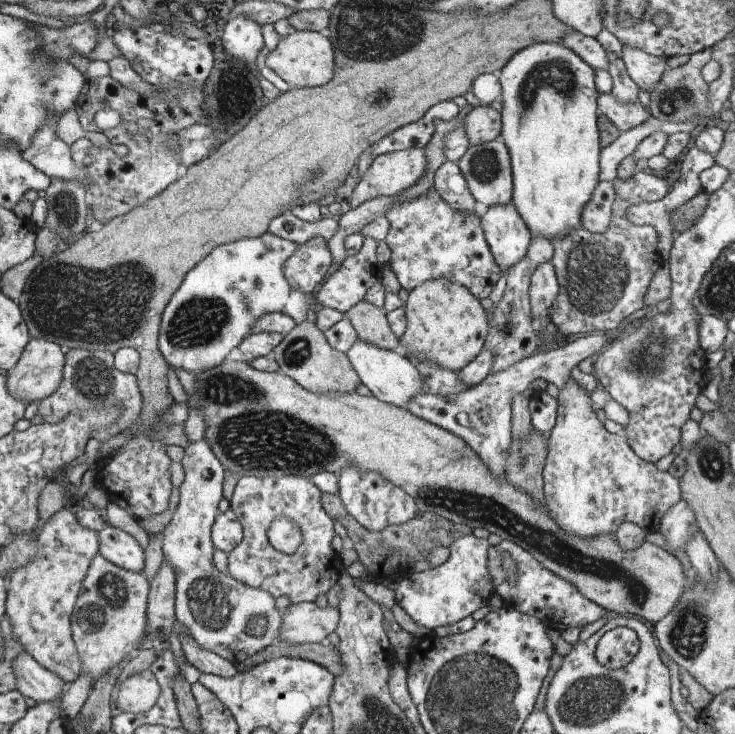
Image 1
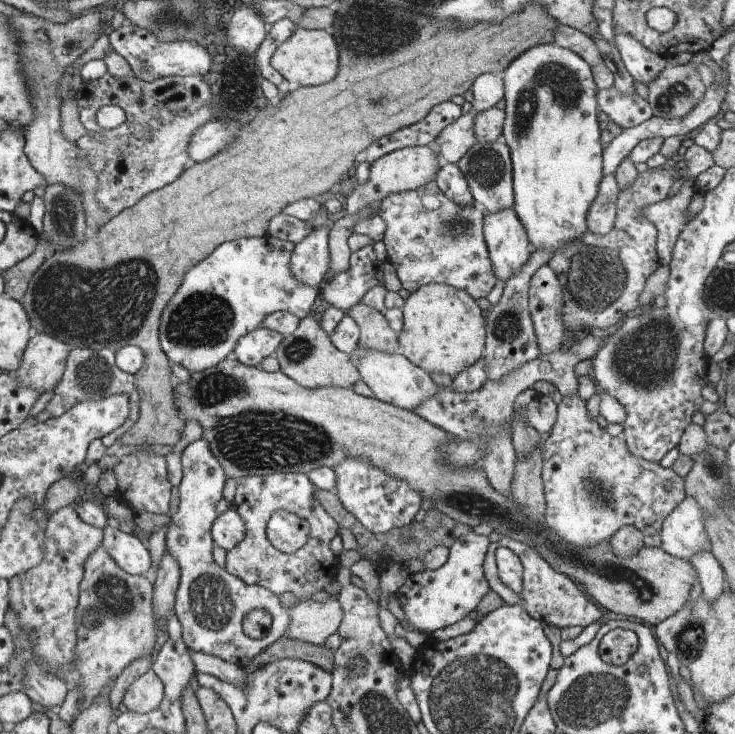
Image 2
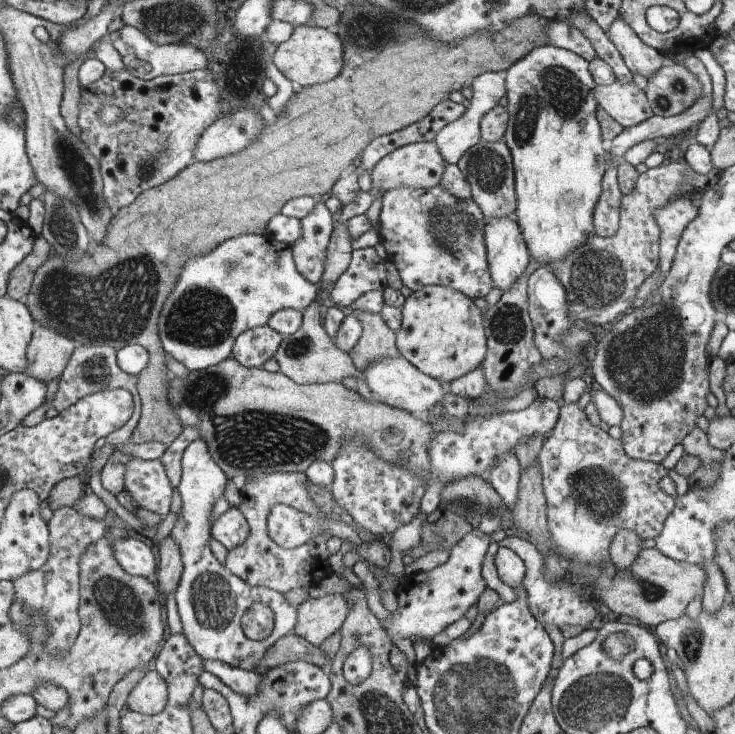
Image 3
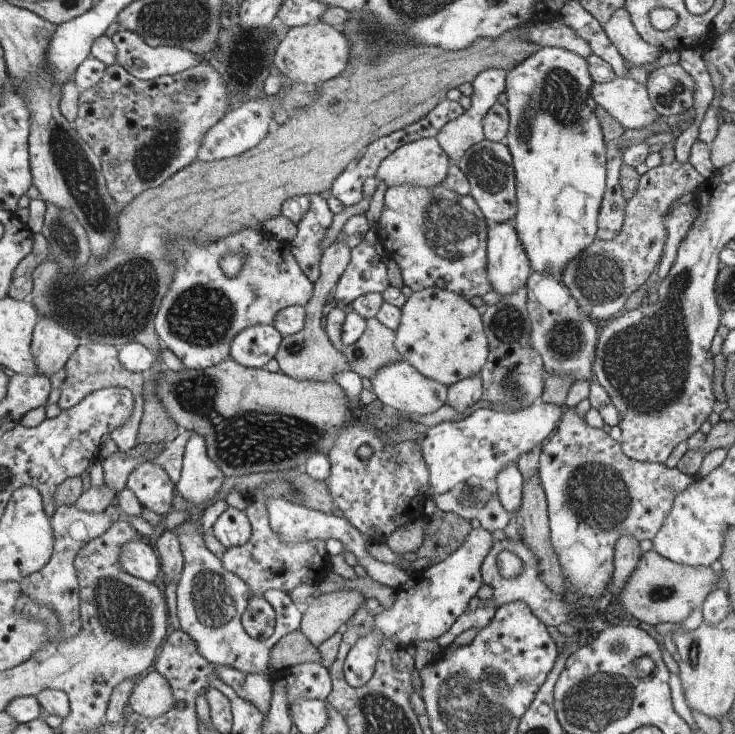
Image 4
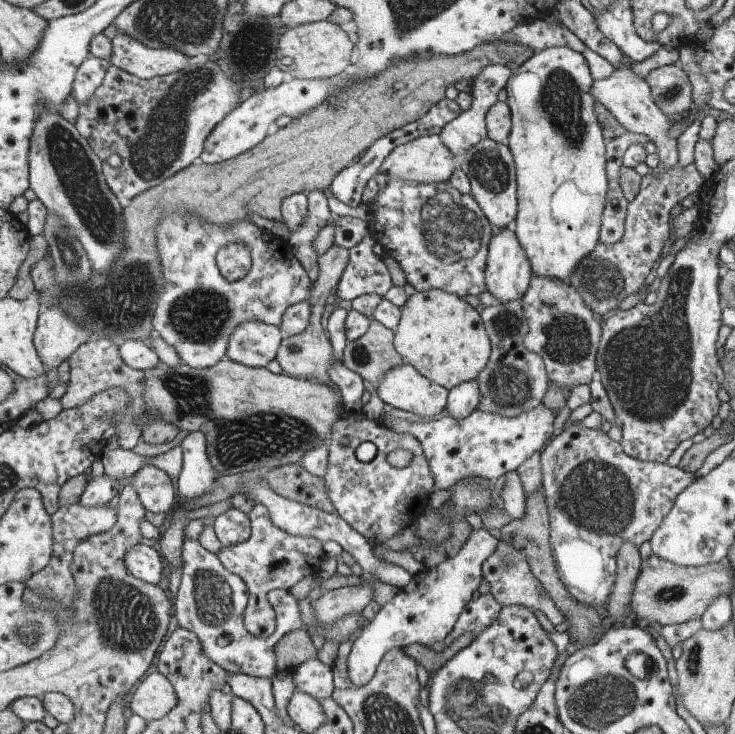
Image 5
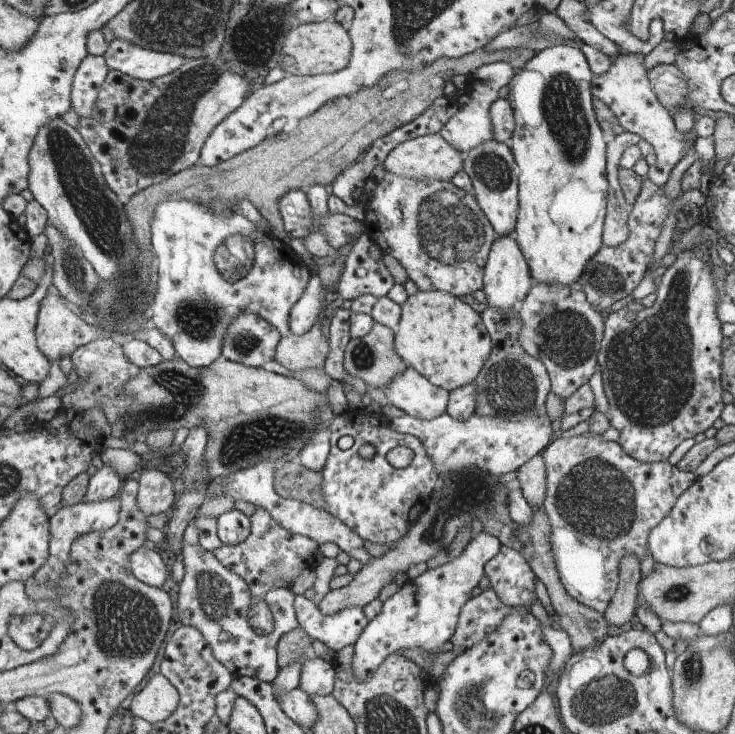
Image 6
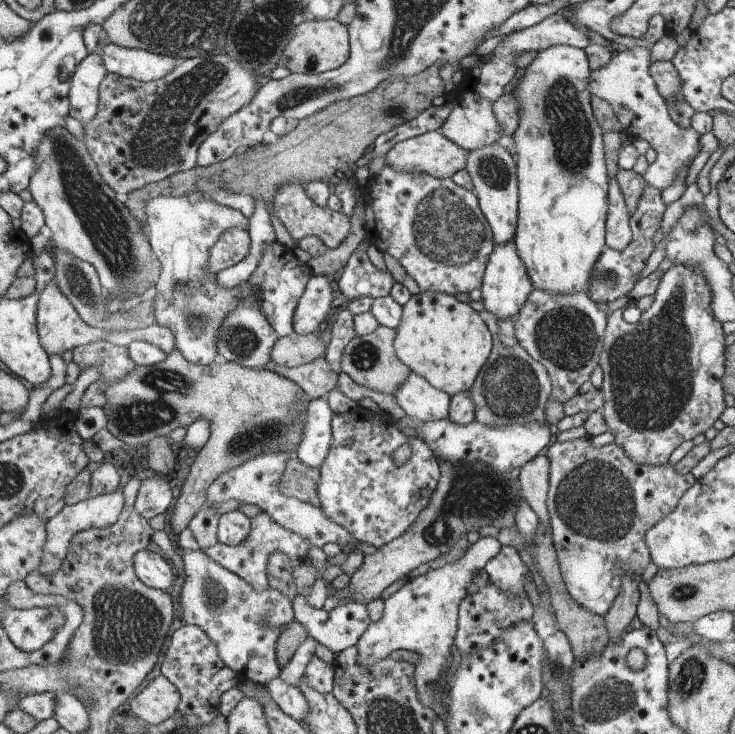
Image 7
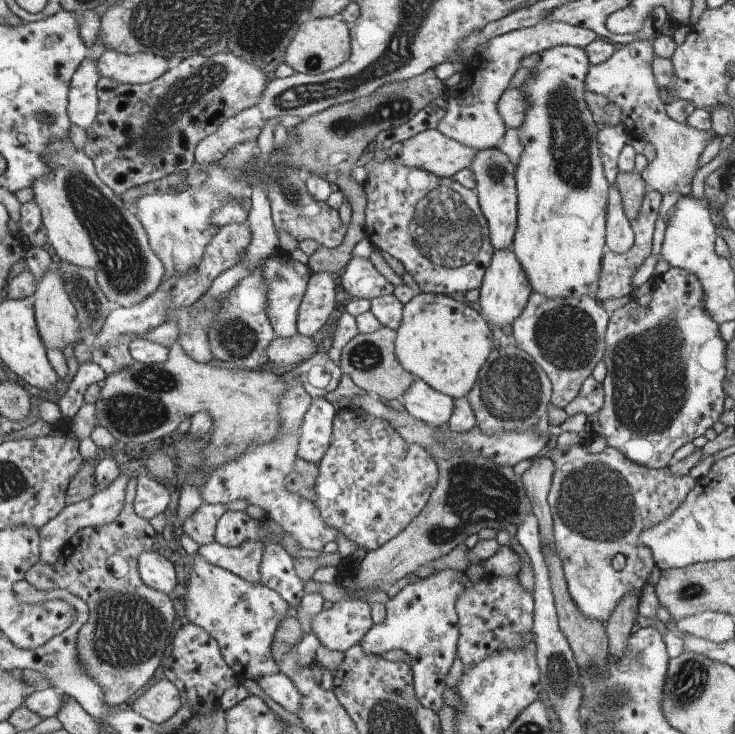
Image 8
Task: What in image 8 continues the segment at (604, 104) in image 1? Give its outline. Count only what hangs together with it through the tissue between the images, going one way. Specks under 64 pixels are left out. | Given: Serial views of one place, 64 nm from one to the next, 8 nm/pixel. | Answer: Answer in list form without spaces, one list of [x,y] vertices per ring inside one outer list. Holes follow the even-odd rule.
[[[637,37],[629,45],[617,46],[614,54],[611,54],[606,62],[592,66],[587,76],[588,88],[593,93],[606,97],[621,110],[621,122],[629,136],[653,144],[656,158],[640,172],[647,184],[647,190],[652,189],[661,195],[678,191],[685,196],[691,192],[691,182],[698,170],[700,155],[715,134],[712,130],[704,132],[688,124],[680,124],[668,116],[666,101],[662,98],[662,92],[659,91],[659,86],[653,75],[652,63],[654,57],[652,41],[642,41]]]

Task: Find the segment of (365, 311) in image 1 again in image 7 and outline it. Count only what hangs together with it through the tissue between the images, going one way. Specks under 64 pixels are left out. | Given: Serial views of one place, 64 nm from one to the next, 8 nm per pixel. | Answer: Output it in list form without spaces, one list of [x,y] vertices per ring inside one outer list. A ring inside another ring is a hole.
[[[379,324],[376,330],[370,334],[356,335],[344,349],[341,370],[346,372],[360,386],[393,395],[393,392],[401,387],[401,384],[405,382],[412,371],[407,364],[399,359],[399,355],[395,351],[396,334],[398,333],[395,329]]]

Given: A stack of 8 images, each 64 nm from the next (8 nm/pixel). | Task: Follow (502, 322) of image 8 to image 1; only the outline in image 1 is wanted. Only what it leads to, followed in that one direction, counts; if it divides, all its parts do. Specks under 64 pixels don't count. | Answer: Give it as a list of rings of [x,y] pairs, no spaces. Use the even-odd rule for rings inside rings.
[[[510,204],[492,206],[480,218],[492,256],[502,274],[518,264],[527,255],[530,232],[518,209]]]

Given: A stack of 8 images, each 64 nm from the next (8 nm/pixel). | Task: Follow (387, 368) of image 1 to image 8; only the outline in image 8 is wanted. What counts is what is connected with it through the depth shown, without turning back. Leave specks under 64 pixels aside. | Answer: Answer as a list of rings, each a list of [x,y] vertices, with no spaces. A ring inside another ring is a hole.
[[[418,377],[402,396],[401,402],[410,416],[433,428],[448,423],[455,408],[454,398],[438,392]]]

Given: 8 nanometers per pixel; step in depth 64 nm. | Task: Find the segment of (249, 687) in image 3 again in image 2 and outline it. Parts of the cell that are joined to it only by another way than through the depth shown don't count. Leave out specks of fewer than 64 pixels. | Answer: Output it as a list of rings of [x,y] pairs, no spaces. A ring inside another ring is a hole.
[[[190,649],[189,653],[198,673],[208,673],[235,685],[245,685],[249,674],[243,667],[222,660],[213,654],[201,653],[194,649]]]

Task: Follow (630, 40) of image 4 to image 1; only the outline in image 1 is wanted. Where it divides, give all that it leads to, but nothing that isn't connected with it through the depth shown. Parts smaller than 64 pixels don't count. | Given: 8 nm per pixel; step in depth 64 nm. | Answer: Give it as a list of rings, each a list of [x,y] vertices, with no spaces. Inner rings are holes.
[[[622,43],[622,61],[628,75],[639,89],[652,92],[654,86],[660,82],[662,74],[668,69],[667,60],[647,54],[642,48],[634,48]]]

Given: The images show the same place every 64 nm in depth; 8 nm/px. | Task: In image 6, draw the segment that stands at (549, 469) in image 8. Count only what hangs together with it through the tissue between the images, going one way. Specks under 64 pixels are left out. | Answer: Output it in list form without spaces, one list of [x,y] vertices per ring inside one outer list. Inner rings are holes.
[[[540,454],[533,456],[517,470],[517,478],[520,481],[524,498],[532,507],[542,510],[545,510],[543,502],[547,489],[545,470],[546,465]]]

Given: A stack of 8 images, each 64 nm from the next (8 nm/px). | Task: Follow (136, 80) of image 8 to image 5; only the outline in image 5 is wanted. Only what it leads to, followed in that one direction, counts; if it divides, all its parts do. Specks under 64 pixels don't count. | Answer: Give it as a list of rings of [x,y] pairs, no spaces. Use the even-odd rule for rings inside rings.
[[[117,32],[111,43],[113,49],[108,62],[141,79],[150,80],[180,72],[190,60],[183,52],[153,49],[122,32]]]

